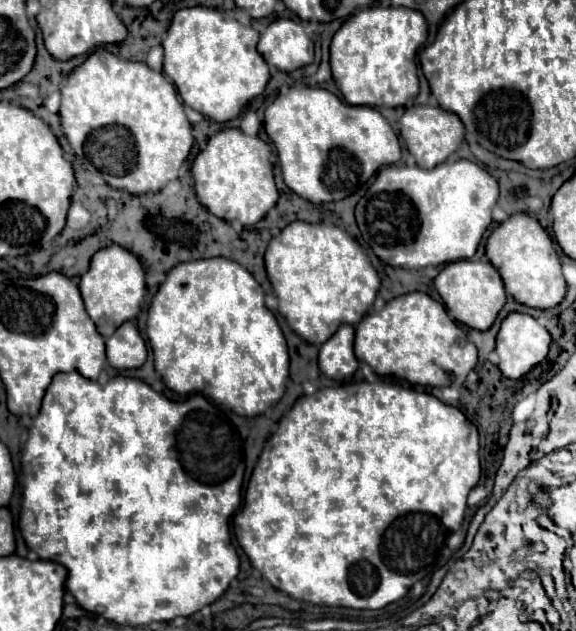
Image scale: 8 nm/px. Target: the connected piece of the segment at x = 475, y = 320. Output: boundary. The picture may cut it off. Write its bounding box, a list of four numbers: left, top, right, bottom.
[435,260,507,330]

